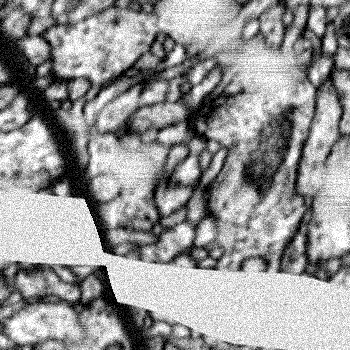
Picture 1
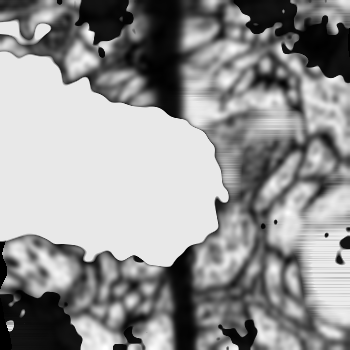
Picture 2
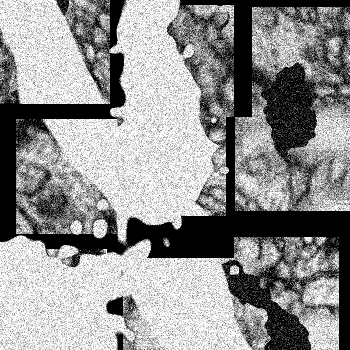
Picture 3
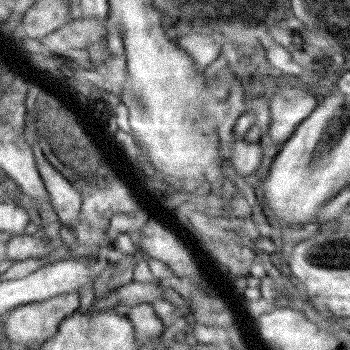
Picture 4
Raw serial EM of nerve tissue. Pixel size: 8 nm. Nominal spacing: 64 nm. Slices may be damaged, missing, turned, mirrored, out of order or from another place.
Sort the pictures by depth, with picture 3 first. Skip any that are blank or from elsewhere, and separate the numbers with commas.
3, 1, 2, 4

